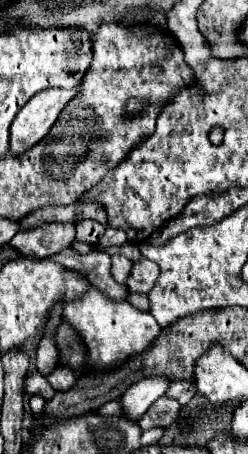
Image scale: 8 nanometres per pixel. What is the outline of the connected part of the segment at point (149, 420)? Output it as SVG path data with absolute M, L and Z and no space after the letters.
M162 396L160 400L156 400L156 404L152 404L152 408L138 420L138 426L142 430L150 430L150 428L168 428L180 412L180 404L168 396Z

